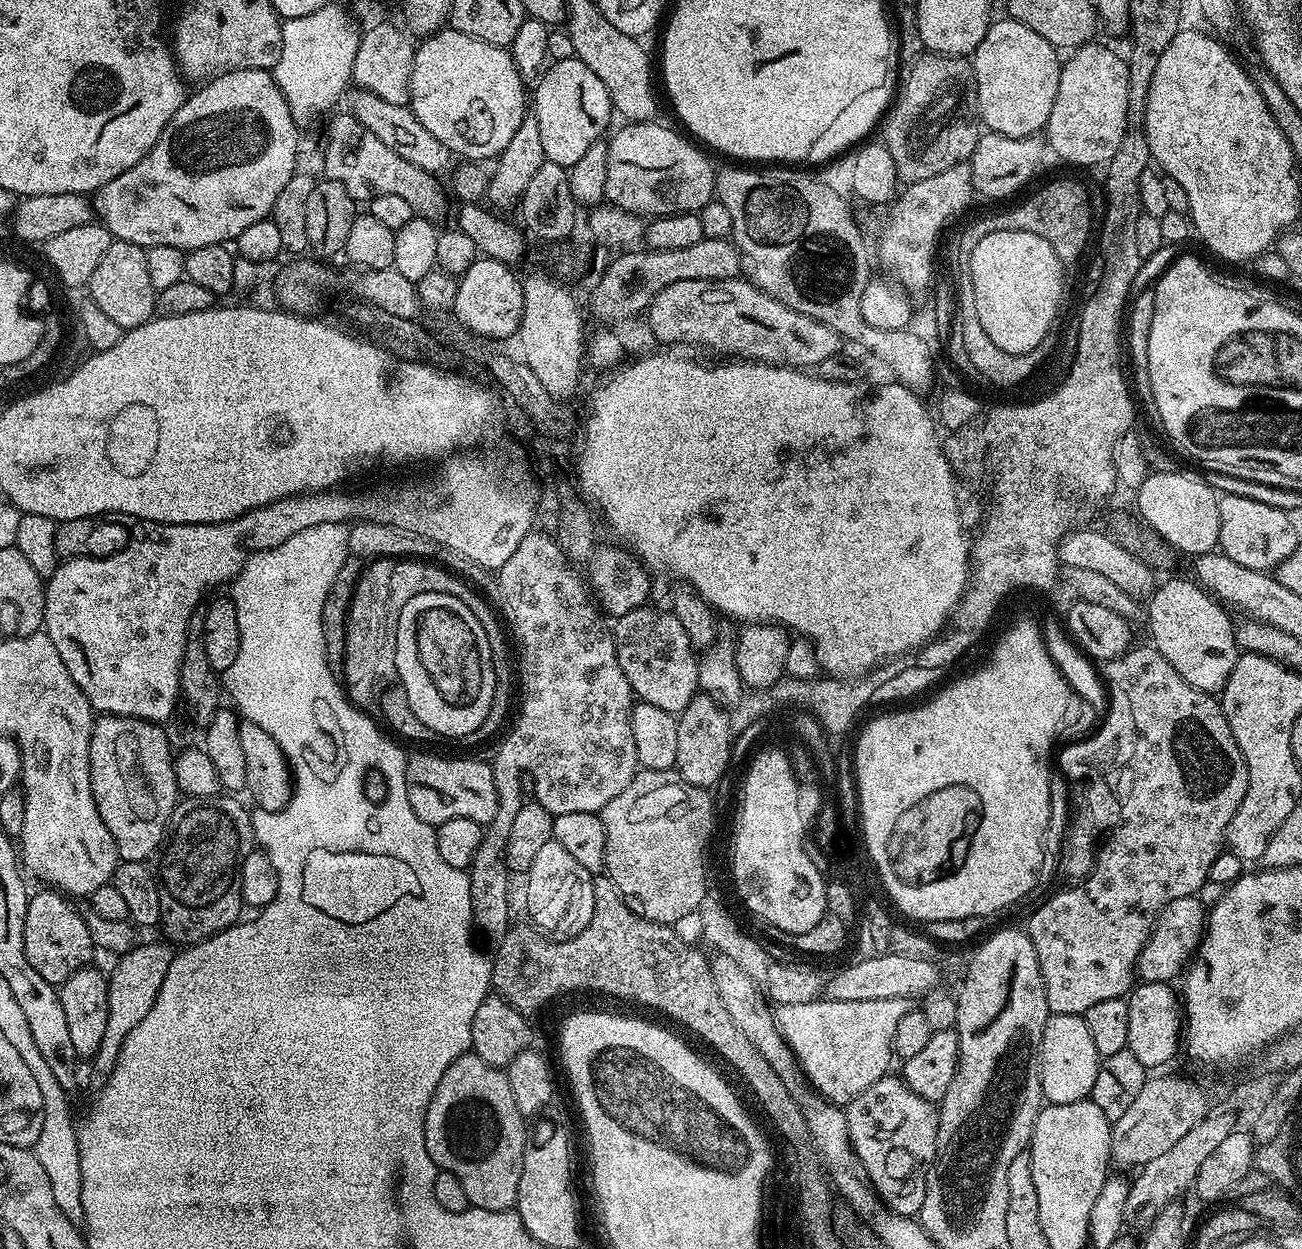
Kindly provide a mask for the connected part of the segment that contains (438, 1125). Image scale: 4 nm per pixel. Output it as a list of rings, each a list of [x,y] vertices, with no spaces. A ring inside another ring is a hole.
[[[465,1054],[448,1067],[434,1090],[424,1119],[426,1150],[439,1171],[454,1174],[454,1178],[462,1182],[471,1207],[506,1212],[515,1209],[518,1178],[522,1178],[522,1158],[530,1144],[524,1124],[526,1118],[518,1110],[518,1102],[514,1102],[514,1090],[510,1090],[507,1075],[482,1062],[475,1054]]]

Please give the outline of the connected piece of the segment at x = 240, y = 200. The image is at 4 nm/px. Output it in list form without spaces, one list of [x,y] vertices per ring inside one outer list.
[[[259,68],[258,70],[227,72],[197,88],[200,89],[193,96],[191,93],[185,99],[184,105],[174,114],[174,118],[170,118],[166,130],[162,130],[158,142],[154,142],[154,146],[144,155],[142,162],[138,162],[133,168],[122,174],[118,174],[118,178],[114,178],[105,188],[100,189],[98,193],[98,199],[100,199],[100,204],[98,200],[98,216],[104,227],[115,239],[136,244],[145,250],[154,246],[174,246],[175,248],[191,250],[211,244],[227,245],[229,242],[235,241],[236,237],[242,234],[242,230],[246,230],[246,226],[254,226],[254,222],[269,219],[278,194],[282,194],[282,186],[286,186],[286,182],[290,182],[290,178],[297,175],[296,147],[300,144],[300,136],[296,133],[298,122],[290,114],[290,106],[282,94],[282,90],[276,84],[275,75],[269,69]]]

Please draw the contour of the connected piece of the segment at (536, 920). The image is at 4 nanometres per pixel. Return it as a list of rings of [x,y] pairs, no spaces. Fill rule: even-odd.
[[[556,840],[546,842],[534,858],[526,873],[528,885],[524,888],[524,900],[528,903],[527,919],[539,931],[551,934],[557,940],[569,940],[594,918],[594,876],[573,858]]]

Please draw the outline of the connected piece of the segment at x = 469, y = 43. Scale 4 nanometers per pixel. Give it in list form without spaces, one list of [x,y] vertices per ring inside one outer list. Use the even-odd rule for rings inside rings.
[[[450,26],[419,41],[412,71],[410,107],[418,122],[422,122],[422,126],[442,142],[442,146],[465,161],[499,157],[506,142],[510,142],[518,126],[522,126],[522,118],[526,114],[524,91],[524,79],[518,74],[508,48],[470,38]]]

